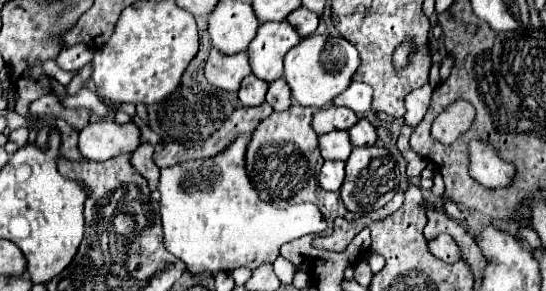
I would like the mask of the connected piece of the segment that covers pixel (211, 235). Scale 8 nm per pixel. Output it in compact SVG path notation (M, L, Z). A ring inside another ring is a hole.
M243 135L235 139L223 153L217 153L215 157L205 159L205 169L213 173L223 173L217 177L215 185L199 185L195 189L183 189L185 177L187 175L197 175L201 169L203 161L183 161L173 167L161 169L159 173L159 215L161 215L161 225L163 225L163 243L169 253L179 257L187 271L191 273L201 273L201 271L233 271L237 267L249 267L257 269L263 263L273 263L279 257L281 245L299 239L309 233L321 233L327 223L319 211L317 205L313 203L301 203L301 205L289 205L287 209L277 209L263 201L257 193L257 189L251 185L251 179L247 177L247 167L245 167L245 153L247 145L251 141L251 135Z

